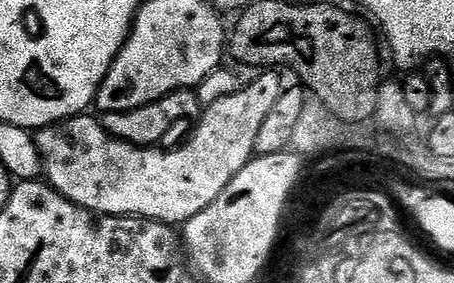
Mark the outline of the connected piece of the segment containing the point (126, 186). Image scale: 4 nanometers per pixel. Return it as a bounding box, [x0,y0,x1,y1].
[37,72,284,224]

